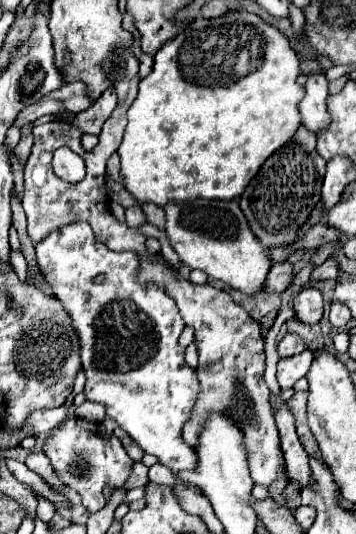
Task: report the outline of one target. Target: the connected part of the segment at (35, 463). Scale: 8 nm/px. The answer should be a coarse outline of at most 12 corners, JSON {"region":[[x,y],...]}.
{"region":[[32,452],[24,462],[50,486],[64,488],[48,458]]}

